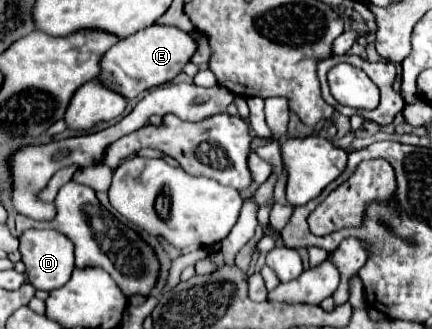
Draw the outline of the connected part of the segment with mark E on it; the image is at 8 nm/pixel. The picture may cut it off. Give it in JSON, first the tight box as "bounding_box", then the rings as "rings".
{"bounding_box":[99,24,197,100],"rings":[[[153,24],[145,30],[139,30],[137,34],[131,34],[129,38],[123,38],[105,58],[101,58],[101,74],[99,82],[107,86],[113,92],[119,92],[127,100],[139,96],[141,92],[171,82],[191,60],[191,56],[197,50],[197,42],[183,30],[175,26],[163,26]]]}

